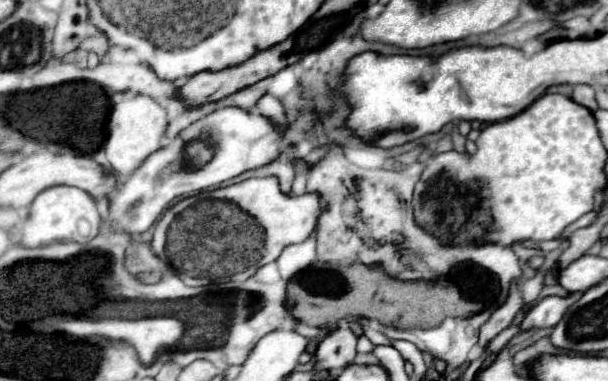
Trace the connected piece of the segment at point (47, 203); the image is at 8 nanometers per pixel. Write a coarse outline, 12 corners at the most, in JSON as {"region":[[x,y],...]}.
{"region":[[76,186],[42,190],[22,228],[24,246],[88,242],[98,200]]}

